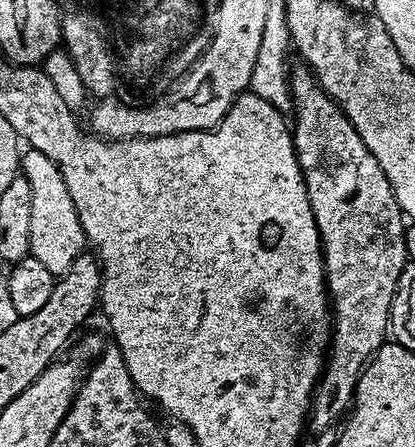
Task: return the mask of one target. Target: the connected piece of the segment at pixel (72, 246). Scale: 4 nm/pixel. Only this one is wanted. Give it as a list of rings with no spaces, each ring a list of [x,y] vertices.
[[[28,149],[22,155],[22,175],[30,181],[32,190],[32,215],[30,216],[30,253],[54,276],[61,276],[74,265],[86,247],[84,230],[78,221],[70,189],[62,181],[62,173],[46,153]]]

